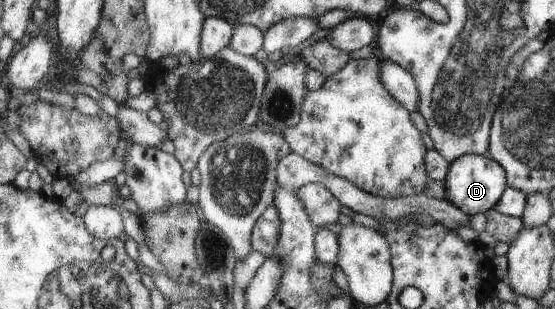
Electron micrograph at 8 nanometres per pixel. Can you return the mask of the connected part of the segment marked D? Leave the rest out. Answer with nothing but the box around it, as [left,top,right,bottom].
[444,154,507,216]

